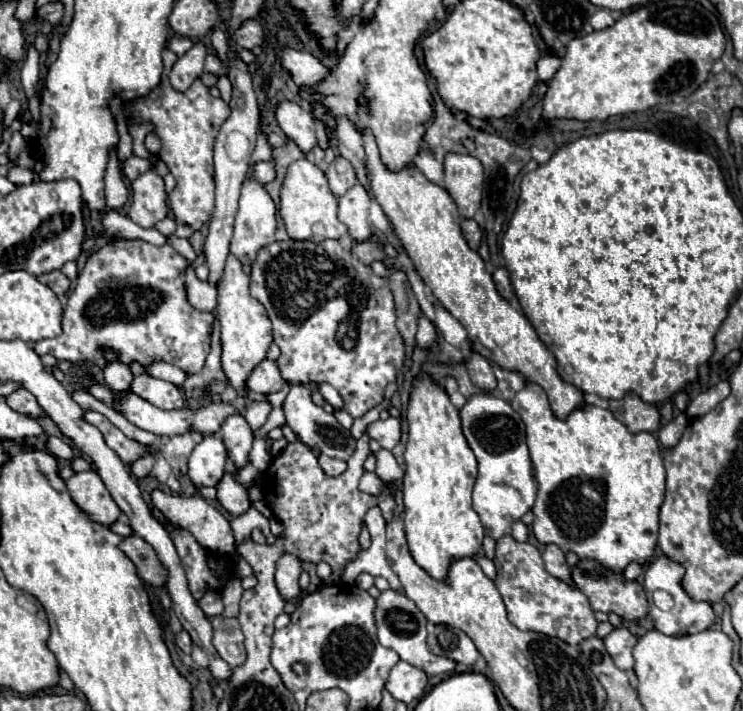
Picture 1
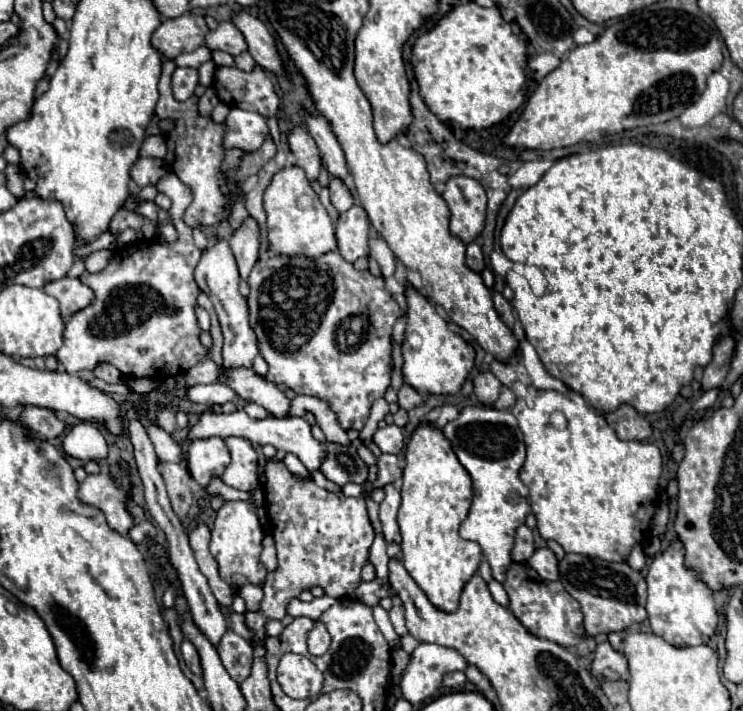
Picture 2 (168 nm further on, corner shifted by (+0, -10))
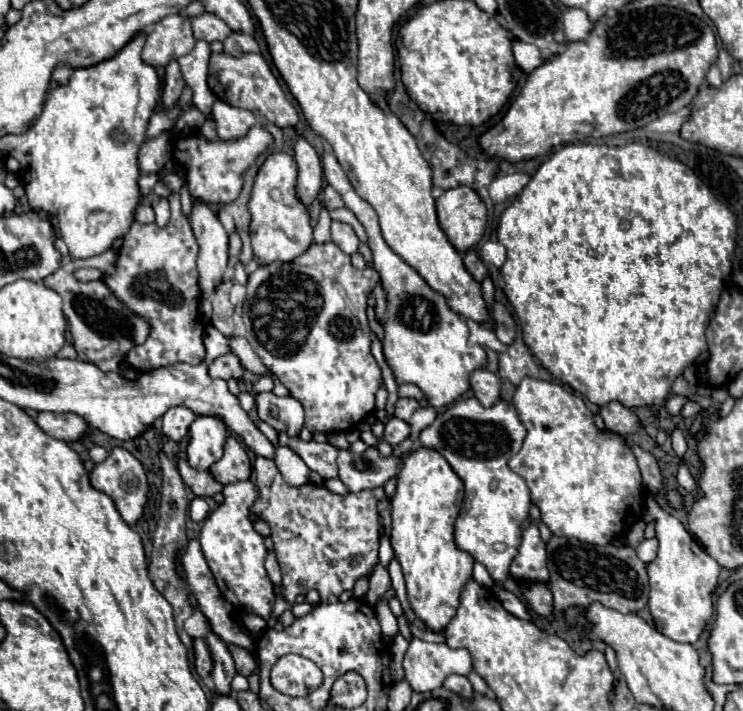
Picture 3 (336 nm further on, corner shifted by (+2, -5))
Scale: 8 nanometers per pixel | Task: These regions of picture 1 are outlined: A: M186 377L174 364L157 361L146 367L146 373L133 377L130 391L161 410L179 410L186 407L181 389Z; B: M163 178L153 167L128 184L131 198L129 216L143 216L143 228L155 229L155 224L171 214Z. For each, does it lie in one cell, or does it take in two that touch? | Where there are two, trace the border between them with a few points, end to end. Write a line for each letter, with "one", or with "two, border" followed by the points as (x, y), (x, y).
A: two, border (146, 373), (175, 383), (180, 388)
B: one

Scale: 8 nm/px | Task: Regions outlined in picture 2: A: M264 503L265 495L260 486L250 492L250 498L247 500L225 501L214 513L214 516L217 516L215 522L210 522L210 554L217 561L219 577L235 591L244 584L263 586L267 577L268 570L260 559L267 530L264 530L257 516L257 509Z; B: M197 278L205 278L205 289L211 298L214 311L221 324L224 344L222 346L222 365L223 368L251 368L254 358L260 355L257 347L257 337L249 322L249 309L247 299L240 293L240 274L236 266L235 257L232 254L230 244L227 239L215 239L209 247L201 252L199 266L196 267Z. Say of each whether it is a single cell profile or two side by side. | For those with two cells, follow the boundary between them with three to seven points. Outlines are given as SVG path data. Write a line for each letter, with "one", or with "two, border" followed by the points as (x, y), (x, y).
A: one
B: one

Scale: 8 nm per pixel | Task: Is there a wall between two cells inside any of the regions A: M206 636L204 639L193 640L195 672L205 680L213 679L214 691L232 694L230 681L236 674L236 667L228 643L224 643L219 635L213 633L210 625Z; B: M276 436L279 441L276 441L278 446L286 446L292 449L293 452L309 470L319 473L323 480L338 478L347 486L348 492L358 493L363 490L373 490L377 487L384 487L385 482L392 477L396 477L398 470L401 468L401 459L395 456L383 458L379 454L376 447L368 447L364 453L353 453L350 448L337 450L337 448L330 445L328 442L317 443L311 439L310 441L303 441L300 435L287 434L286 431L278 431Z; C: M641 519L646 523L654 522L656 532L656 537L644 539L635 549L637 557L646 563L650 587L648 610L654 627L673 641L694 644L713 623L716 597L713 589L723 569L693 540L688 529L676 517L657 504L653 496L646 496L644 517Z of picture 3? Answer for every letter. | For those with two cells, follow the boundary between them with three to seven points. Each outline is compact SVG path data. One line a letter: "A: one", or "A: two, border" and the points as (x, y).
A: two, border (204, 639), (212, 661), (209, 678)
B: two, border (338, 450), (335, 459), (338, 477)
C: two, border (656, 537), (656, 556), (646, 564)

